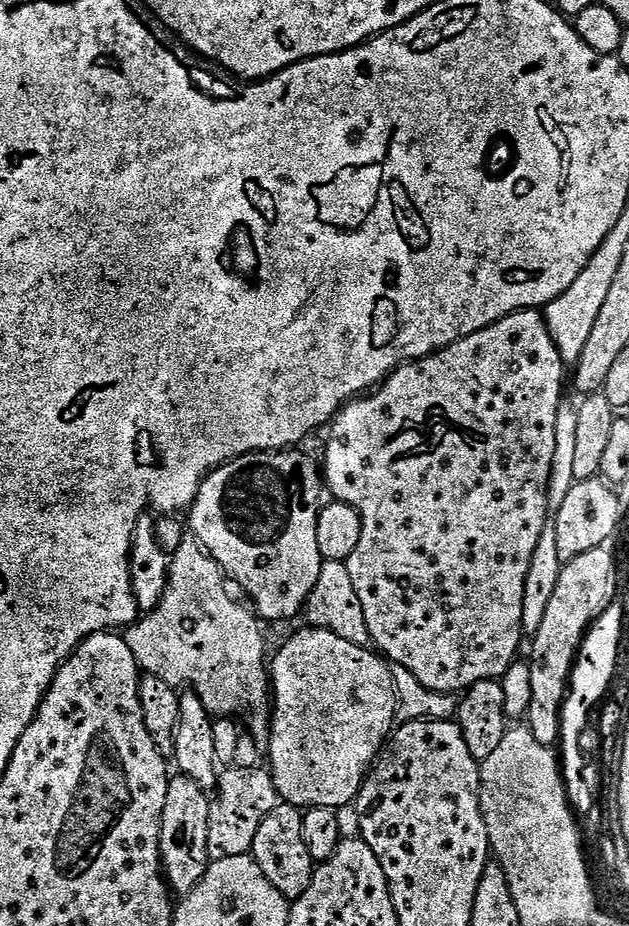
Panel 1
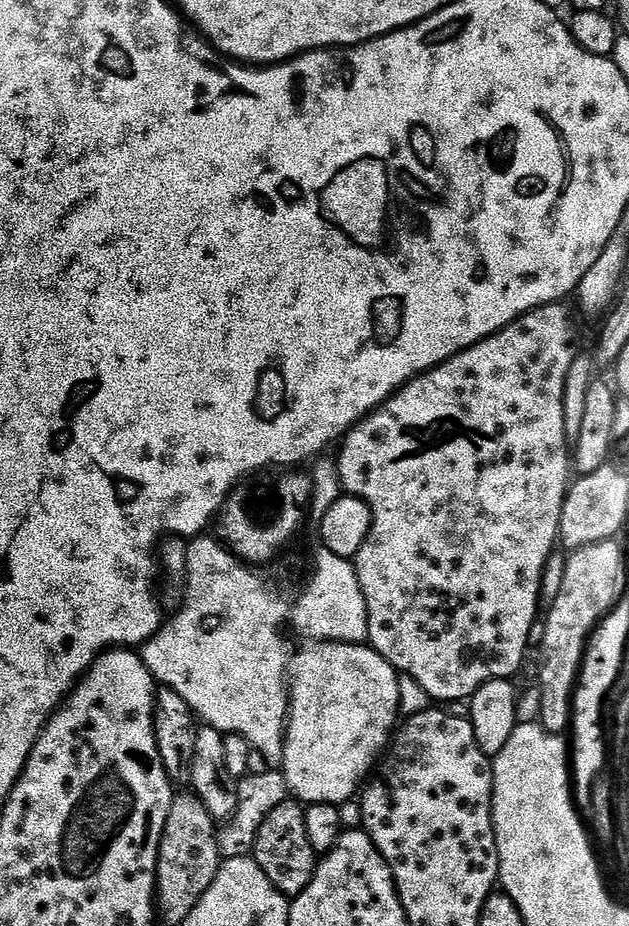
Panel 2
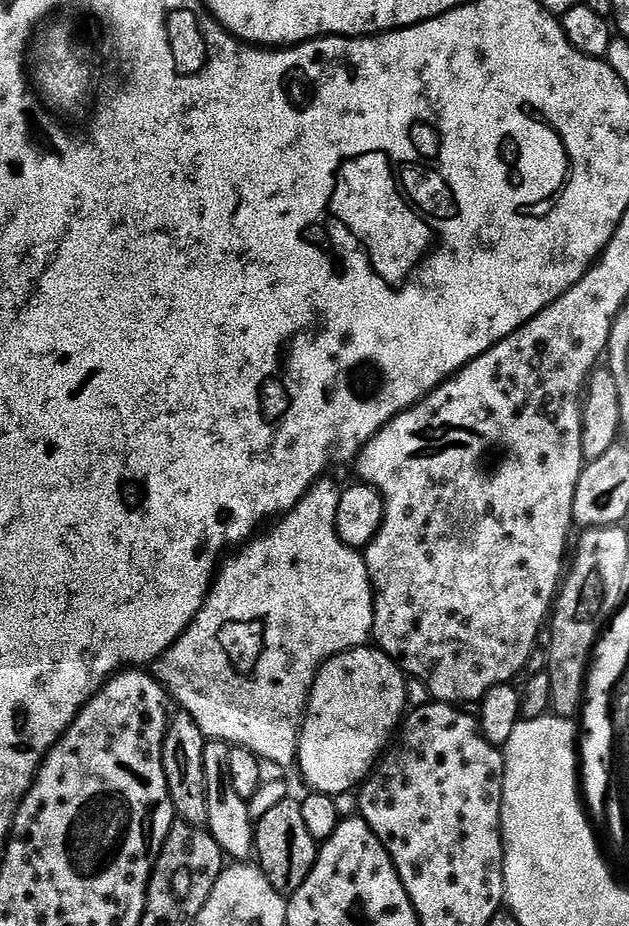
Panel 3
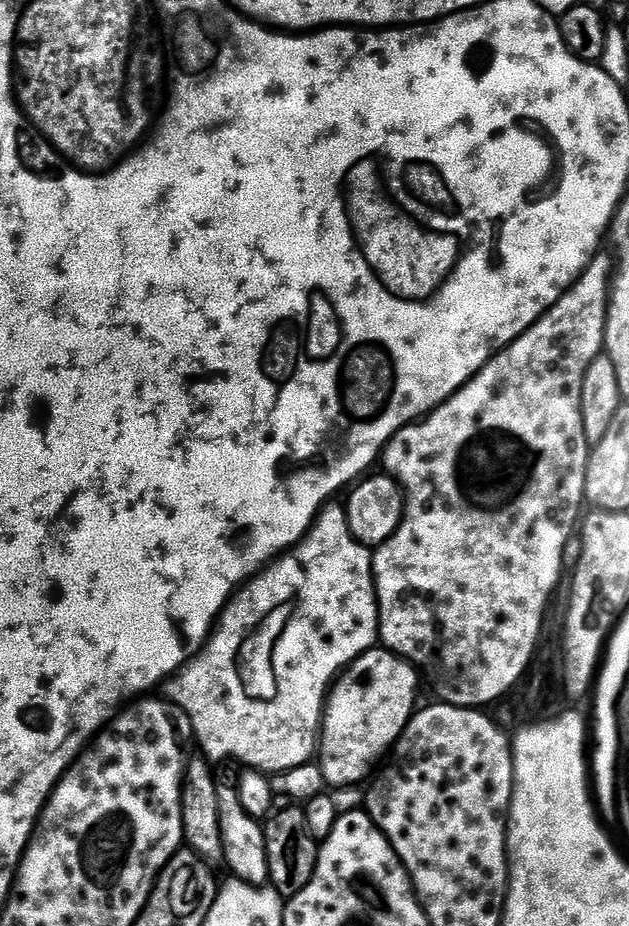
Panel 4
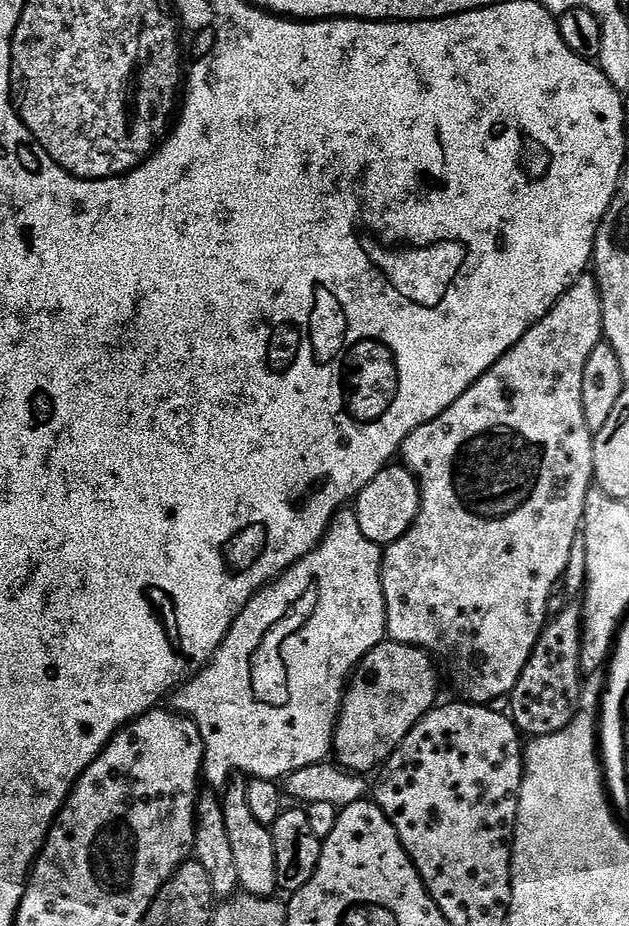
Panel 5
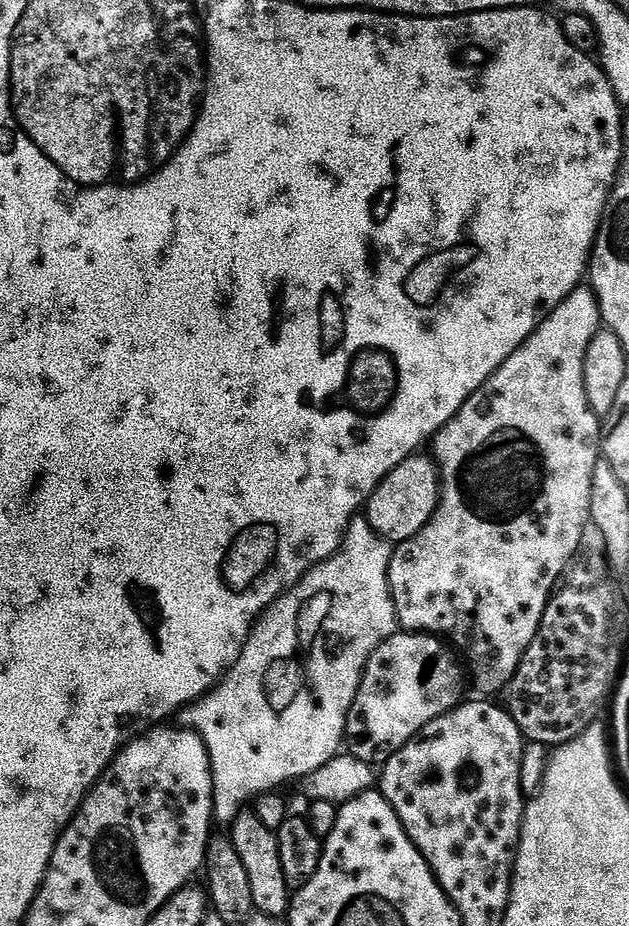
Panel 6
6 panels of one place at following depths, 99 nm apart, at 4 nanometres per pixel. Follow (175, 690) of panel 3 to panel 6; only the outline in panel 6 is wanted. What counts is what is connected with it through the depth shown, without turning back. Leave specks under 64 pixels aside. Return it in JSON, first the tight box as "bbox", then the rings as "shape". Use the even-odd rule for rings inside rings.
{"bbox":[178,514,398,826],"shape":[[[357,514],[348,523],[348,529],[344,532],[344,543],[340,545],[339,552],[335,552],[330,558],[326,558],[320,564],[306,572],[303,578],[288,591],[282,593],[274,601],[267,612],[261,612],[256,623],[252,626],[252,633],[244,644],[235,664],[228,669],[220,678],[219,684],[211,688],[205,696],[200,697],[193,704],[180,709],[178,713],[178,724],[182,728],[190,728],[197,732],[204,740],[208,748],[208,757],[212,767],[212,806],[214,816],[224,826],[231,825],[232,819],[245,807],[253,798],[263,796],[265,792],[279,789],[279,784],[288,784],[291,780],[303,781],[306,774],[318,770],[318,766],[326,766],[341,751],[346,740],[348,730],[348,715],[350,706],[360,689],[360,679],[364,676],[364,668],[368,665],[368,659],[378,650],[382,642],[386,642],[394,635],[397,635],[398,625],[396,622],[396,607],[392,601],[392,591],[388,581],[388,571],[392,561],[393,545],[383,540],[370,526],[367,515]]]}

